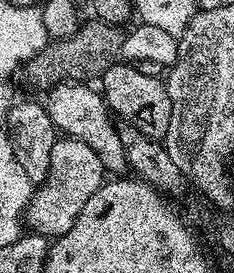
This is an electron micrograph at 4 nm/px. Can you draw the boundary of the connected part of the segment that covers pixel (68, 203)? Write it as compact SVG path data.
M60 136L53 143L53 151L49 155L47 177L32 192L31 202L27 204L26 228L48 239L65 235L69 227L77 223L77 215L81 215L81 207L89 203L93 191L97 191L104 180L105 170L101 159L97 159L97 151L93 151L89 143L81 143L75 137Z

